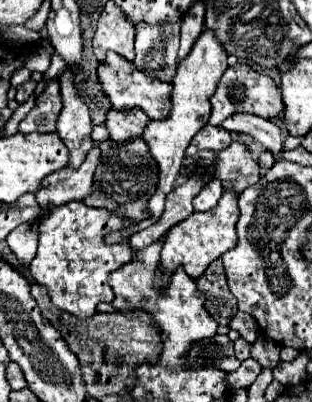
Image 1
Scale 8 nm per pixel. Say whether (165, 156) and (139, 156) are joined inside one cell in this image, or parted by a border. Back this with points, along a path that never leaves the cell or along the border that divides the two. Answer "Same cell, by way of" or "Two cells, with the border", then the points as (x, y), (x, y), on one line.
Two cells, with the border (148, 211), (147, 203), (154, 195), (154, 192), (156, 192), (159, 170), (156, 160), (152, 158), (148, 145), (142, 140), (142, 137)

